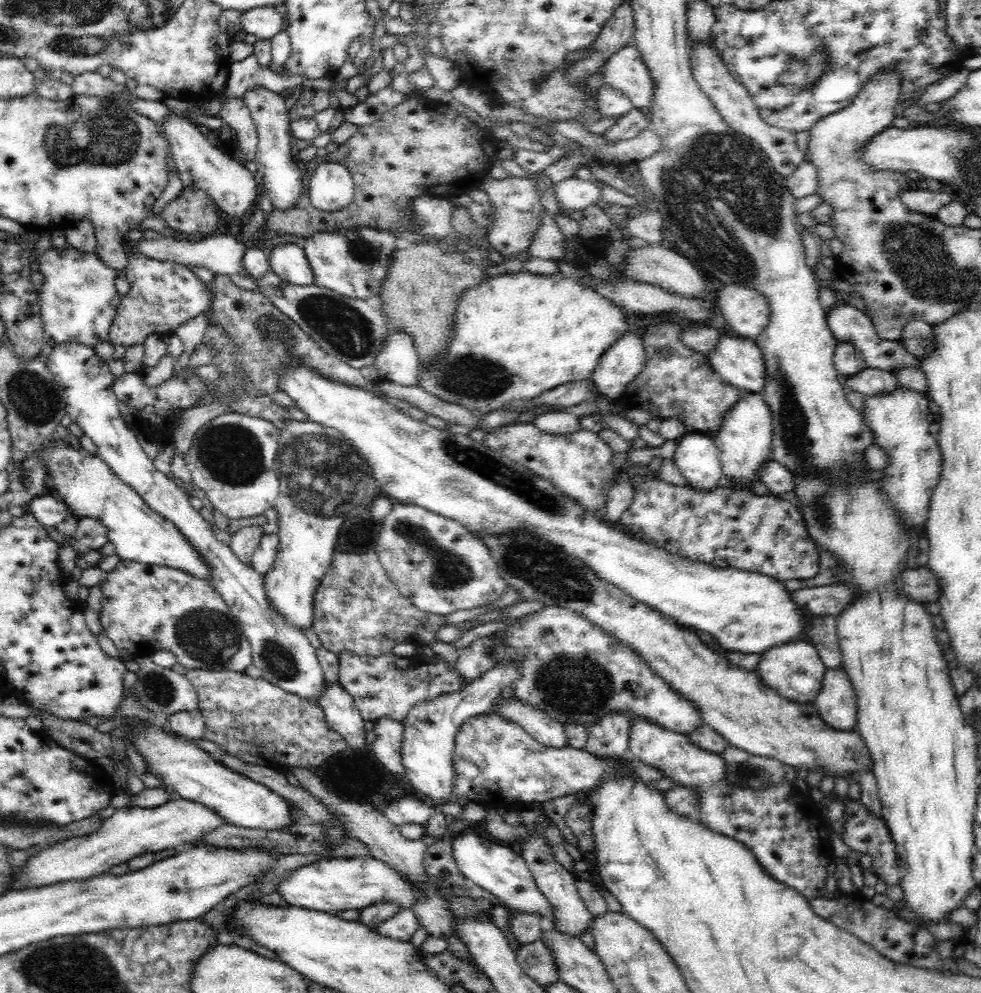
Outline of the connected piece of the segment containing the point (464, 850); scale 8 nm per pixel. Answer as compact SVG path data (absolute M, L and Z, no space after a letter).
M463 832L456 834L451 843L452 857L460 873L468 880L472 880L474 884L500 898L500 904L511 914L538 913L546 920L547 925L554 924L554 910L536 887L532 873L516 847L500 845L486 840L485 837Z

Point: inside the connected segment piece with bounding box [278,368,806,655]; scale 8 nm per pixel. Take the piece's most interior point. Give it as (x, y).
(449, 474)

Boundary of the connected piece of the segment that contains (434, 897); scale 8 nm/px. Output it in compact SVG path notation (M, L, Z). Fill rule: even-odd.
M432 892L426 900L418 902L411 909L416 914L418 922L428 930L429 935L439 937L442 934L454 934L452 913L448 911L439 892Z

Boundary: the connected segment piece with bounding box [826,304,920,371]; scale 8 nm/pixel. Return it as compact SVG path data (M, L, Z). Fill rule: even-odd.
M836 304L826 313L826 322L834 339L852 343L860 351L867 366L870 368L890 371L894 370L894 368L900 368L900 366L908 366L908 364L914 368L919 368L920 366L920 361L916 361L916 357L908 353L904 345L900 345L900 342L881 340L877 336L873 322L867 315L850 305Z

